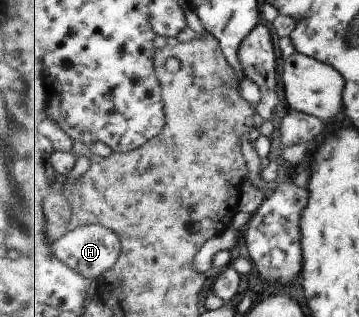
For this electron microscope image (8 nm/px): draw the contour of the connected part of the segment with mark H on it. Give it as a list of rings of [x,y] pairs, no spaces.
[[[90,224],[77,227],[71,232],[67,231],[64,237],[52,244],[52,253],[80,275],[95,280],[116,265],[121,254],[121,247],[120,237],[115,231],[105,225]]]

